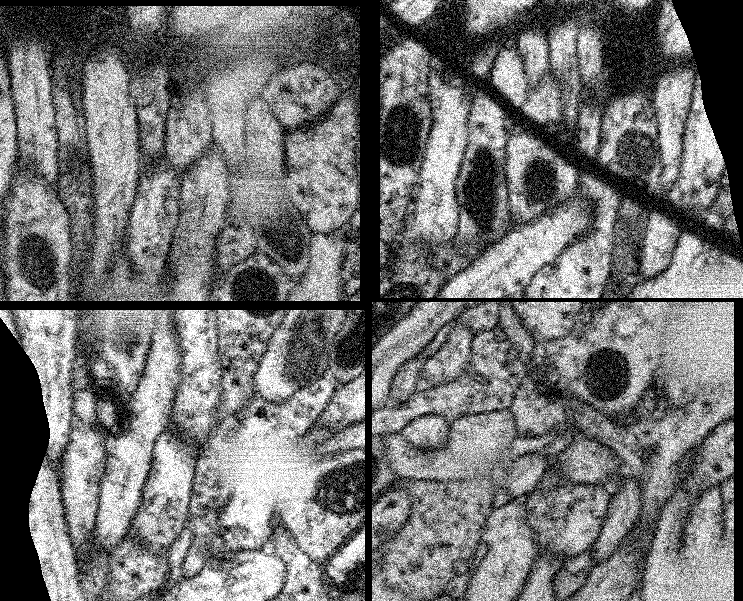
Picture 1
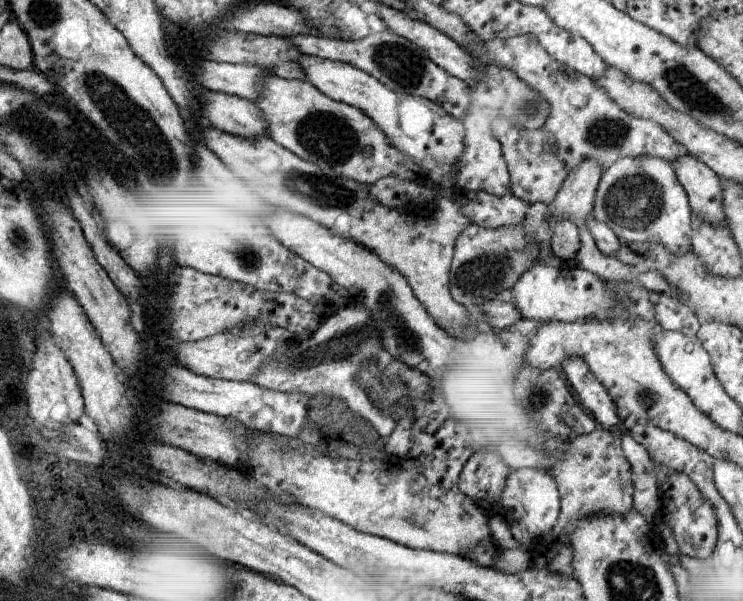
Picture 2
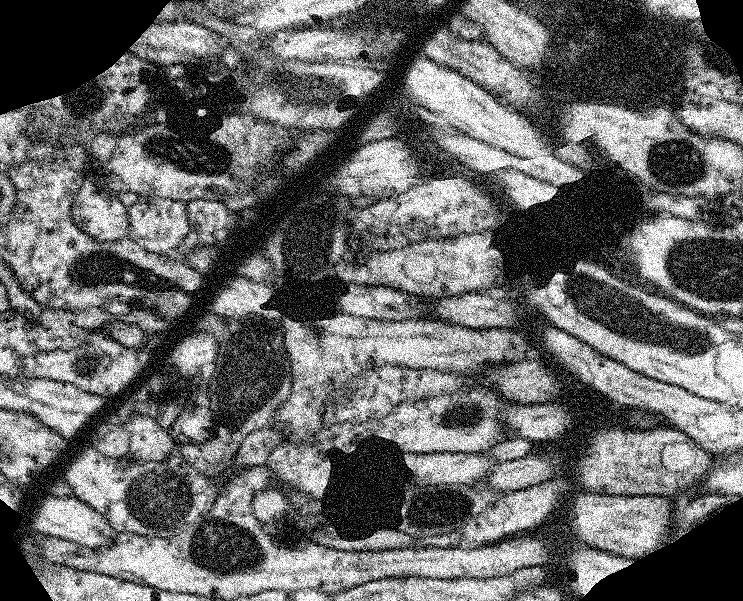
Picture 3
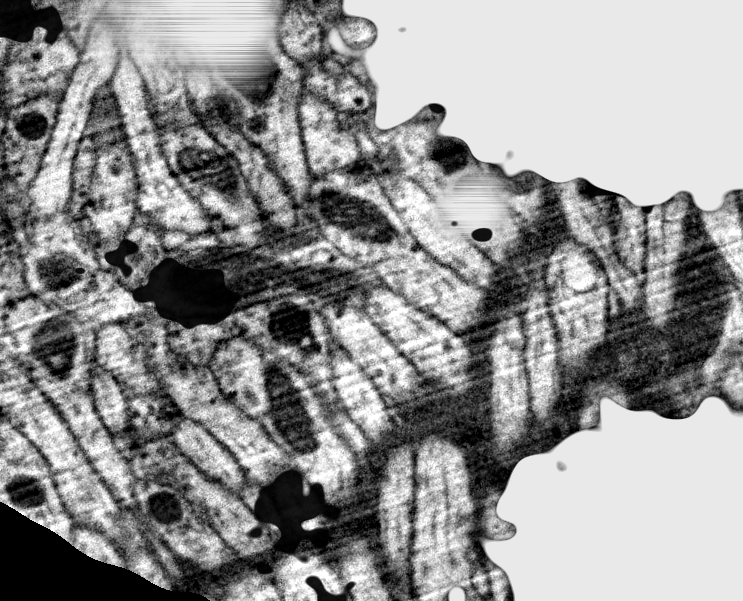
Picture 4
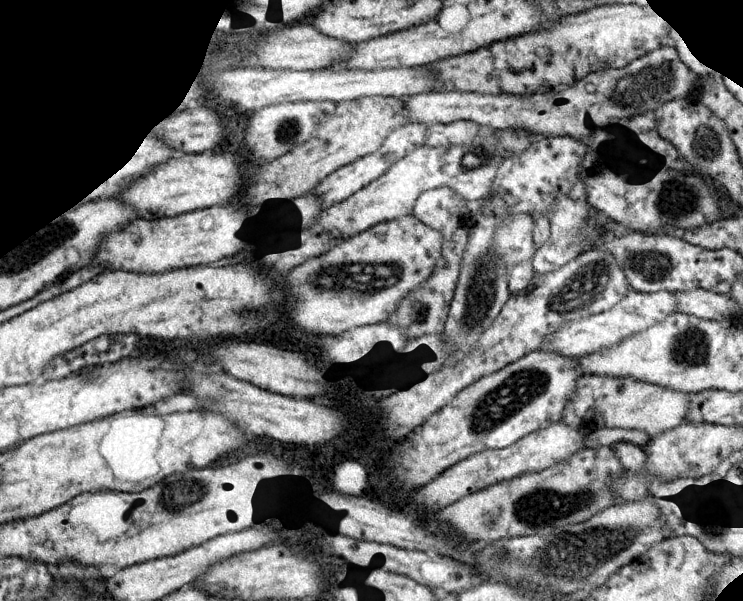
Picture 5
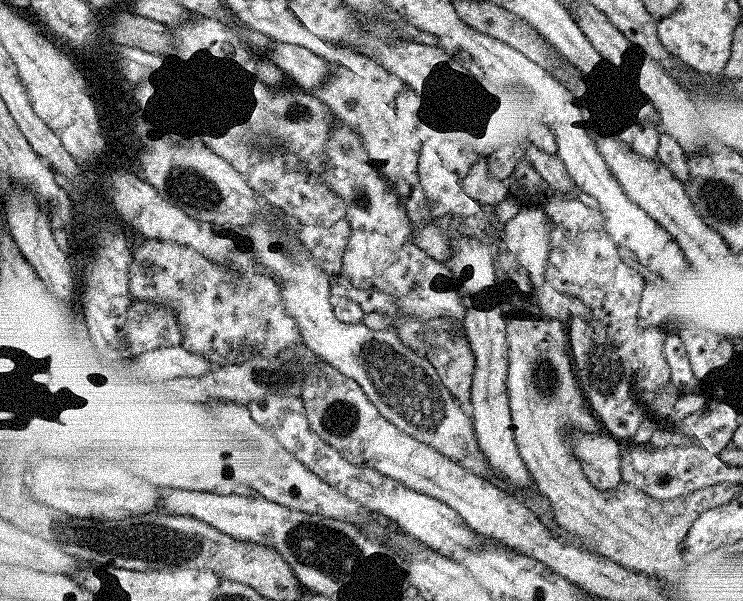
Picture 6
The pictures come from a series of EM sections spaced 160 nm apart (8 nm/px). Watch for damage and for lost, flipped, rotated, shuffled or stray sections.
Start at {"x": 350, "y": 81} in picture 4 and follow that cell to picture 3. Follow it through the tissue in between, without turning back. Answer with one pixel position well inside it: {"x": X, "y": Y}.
{"x": 156, "y": 224}

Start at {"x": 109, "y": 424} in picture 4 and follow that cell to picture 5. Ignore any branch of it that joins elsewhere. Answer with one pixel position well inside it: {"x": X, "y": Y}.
{"x": 600, "y": 99}

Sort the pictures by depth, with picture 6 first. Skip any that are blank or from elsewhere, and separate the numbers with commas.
6, 1, 2, 3, 4, 5

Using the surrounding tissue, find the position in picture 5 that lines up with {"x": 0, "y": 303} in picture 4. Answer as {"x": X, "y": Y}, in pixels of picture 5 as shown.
{"x": 534, "y": 41}

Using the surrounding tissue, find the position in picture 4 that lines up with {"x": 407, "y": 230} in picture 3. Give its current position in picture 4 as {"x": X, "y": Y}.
{"x": 418, "y": 355}

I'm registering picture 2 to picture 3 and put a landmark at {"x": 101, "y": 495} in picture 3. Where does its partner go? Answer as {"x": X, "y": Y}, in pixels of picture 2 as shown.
{"x": 679, "y": 231}

